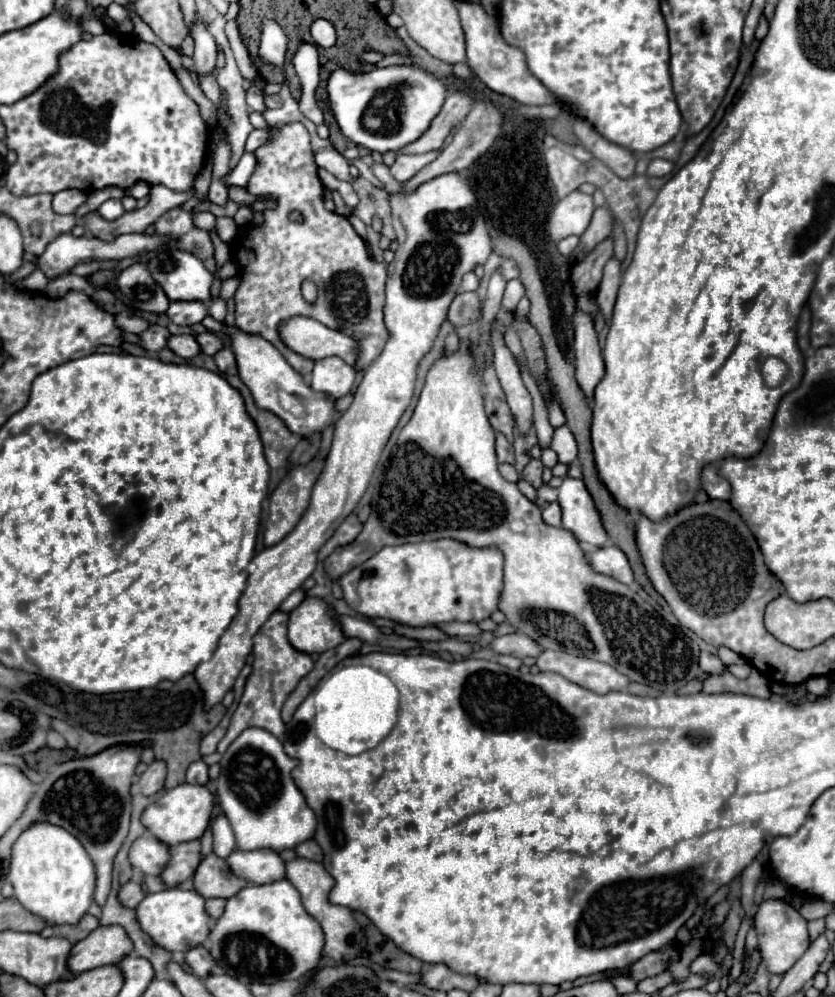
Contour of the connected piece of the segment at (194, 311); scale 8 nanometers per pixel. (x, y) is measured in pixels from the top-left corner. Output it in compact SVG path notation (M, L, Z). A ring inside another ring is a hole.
M171 302L165 314L173 324L193 326L207 316L207 306L205 302Z

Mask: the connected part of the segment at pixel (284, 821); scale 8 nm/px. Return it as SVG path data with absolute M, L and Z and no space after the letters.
M247 728L233 740L219 764L221 776L217 778L217 796L221 812L231 822L239 850L271 848L281 852L313 838L315 812L307 806L291 778L297 760L285 754L279 738L263 728Z

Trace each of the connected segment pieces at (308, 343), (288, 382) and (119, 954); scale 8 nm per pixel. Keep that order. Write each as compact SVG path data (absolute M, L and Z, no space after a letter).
M293 316L279 324L281 340L299 356L319 360L327 356L341 356L347 364L355 364L357 342L339 332L323 326L307 316Z
M207 316L201 324L211 332L229 334L231 348L237 356L239 378L251 390L257 408L269 410L275 416L279 416L285 422L285 426L301 438L309 438L315 432L323 432L325 428L335 424L339 416L335 408L335 398L323 392L315 392L311 386L307 386L305 378L285 362L285 358L275 350L275 346L271 346L271 342L263 338L255 338L251 334L243 334L239 328L227 328L223 322L213 320L211 316Z
M99 926L71 948L67 968L73 974L81 974L99 966L115 964L129 952L131 942L127 942L127 934L123 934L119 926Z

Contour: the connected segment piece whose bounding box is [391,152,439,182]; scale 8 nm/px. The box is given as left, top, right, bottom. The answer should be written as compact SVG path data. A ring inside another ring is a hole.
M427 152L427 154L415 154L415 156L405 156L399 154L395 164L391 166L391 176L399 182L411 180L421 168L425 168L429 162L433 162L439 156L439 152Z

